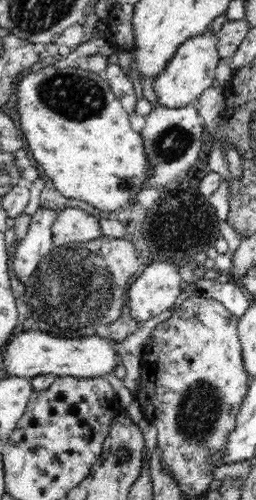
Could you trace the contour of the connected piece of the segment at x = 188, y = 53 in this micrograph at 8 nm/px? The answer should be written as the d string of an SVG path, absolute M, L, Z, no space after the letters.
M208 31L187 39L178 46L174 57L167 63L161 74L157 75L158 79L153 81L154 87L152 89L160 106L170 108L186 107L212 87L215 80L214 69L222 59L218 53L217 41L217 36Z

